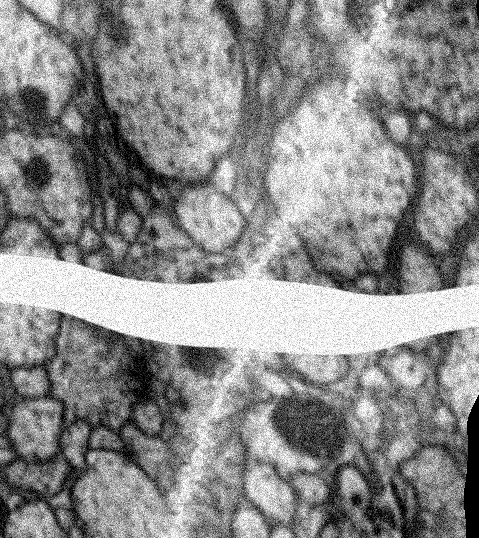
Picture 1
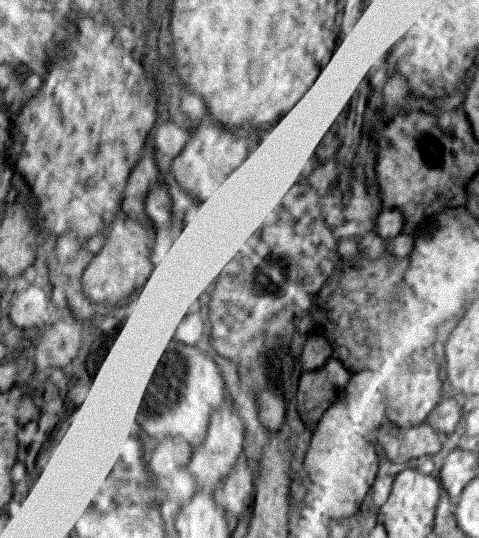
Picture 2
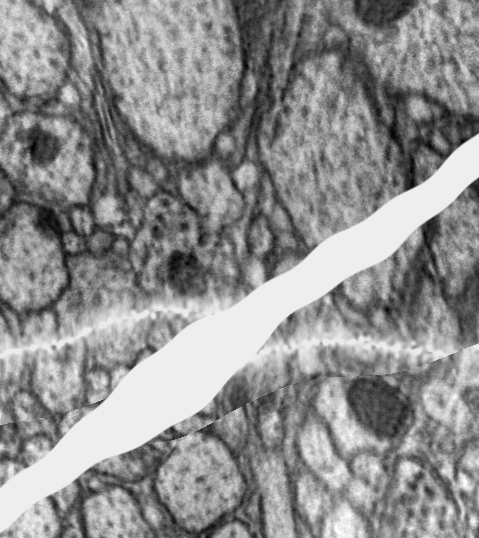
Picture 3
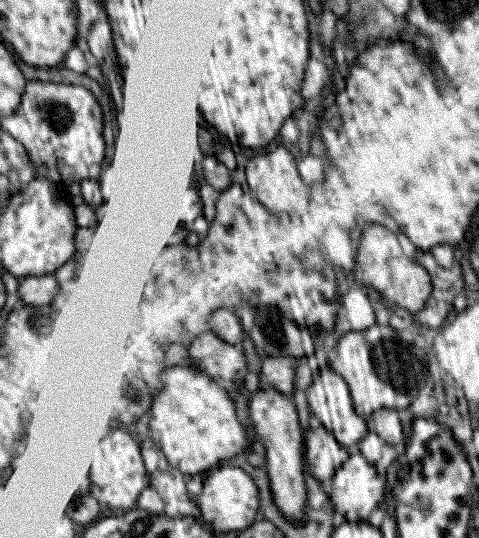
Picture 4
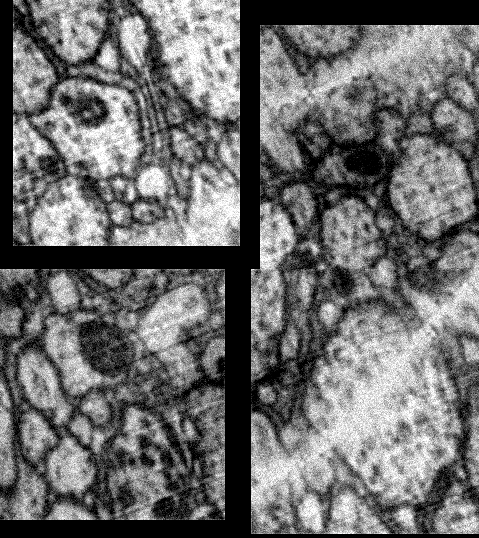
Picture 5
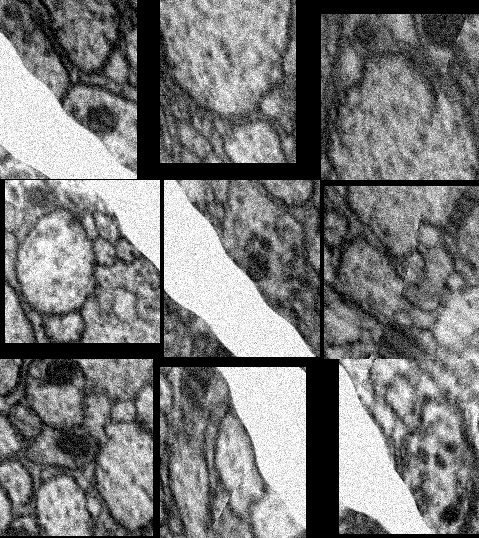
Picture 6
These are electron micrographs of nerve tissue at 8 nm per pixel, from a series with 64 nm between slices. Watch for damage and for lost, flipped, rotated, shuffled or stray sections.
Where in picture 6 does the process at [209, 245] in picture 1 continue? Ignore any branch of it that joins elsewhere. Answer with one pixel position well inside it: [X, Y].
[256, 150]

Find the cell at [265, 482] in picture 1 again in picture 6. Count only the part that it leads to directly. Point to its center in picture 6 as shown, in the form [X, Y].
[233, 455]

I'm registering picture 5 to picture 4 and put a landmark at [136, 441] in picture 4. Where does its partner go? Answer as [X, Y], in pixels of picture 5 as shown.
[370, 207]

